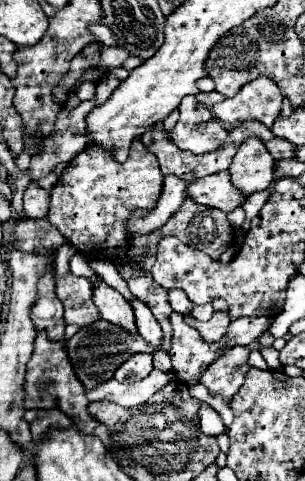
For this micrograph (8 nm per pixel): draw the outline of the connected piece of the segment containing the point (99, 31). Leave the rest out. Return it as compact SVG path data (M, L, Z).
M92 24L92 34L98 38L98 42L102 42L104 46L118 46L116 36L104 26L104 24Z

